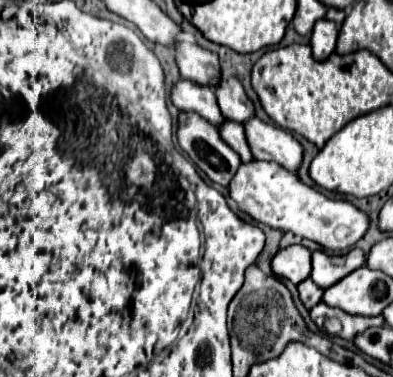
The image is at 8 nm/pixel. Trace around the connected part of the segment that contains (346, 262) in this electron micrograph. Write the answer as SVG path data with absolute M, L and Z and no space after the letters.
M358 247L350 249L344 255L328 255L324 251L314 251L312 253L312 273L310 273L310 279L320 289L328 289L330 285L340 281L342 277L346 277L354 269L362 267L364 261L366 261L366 257L364 257L364 253Z

